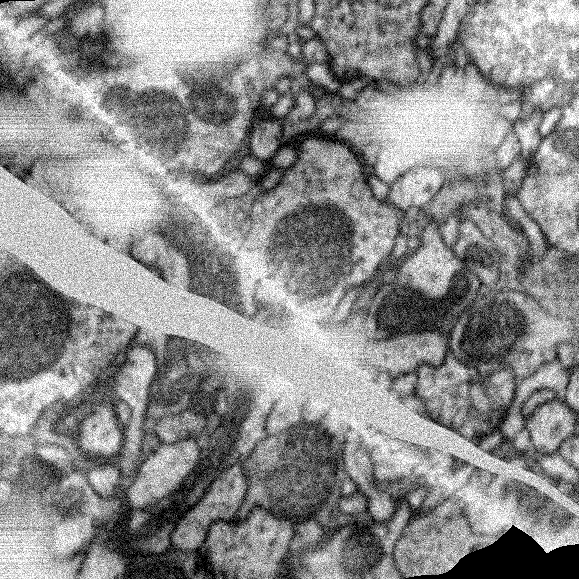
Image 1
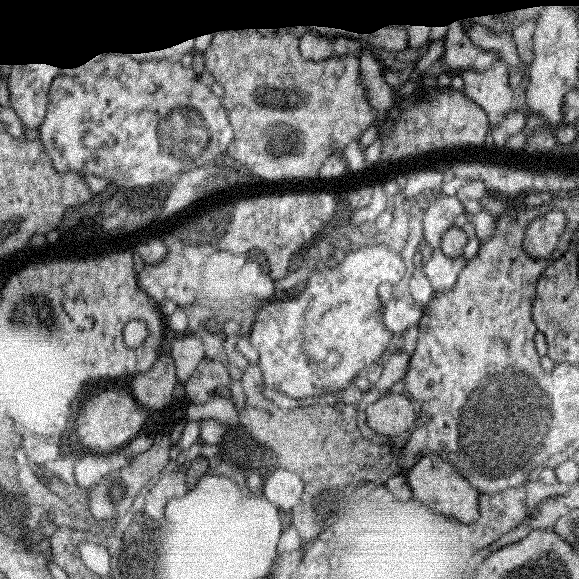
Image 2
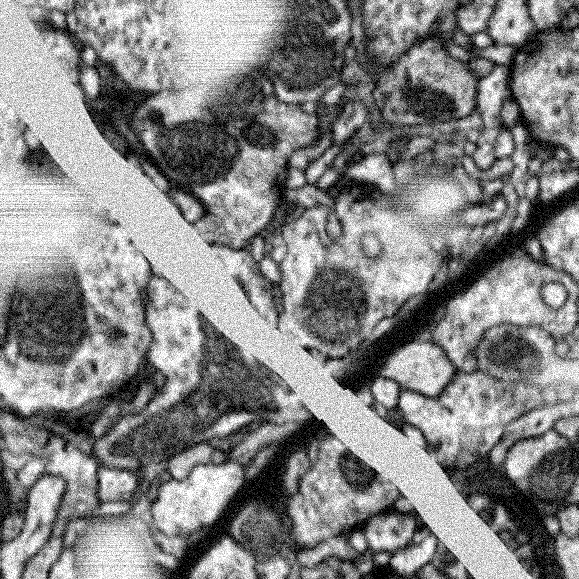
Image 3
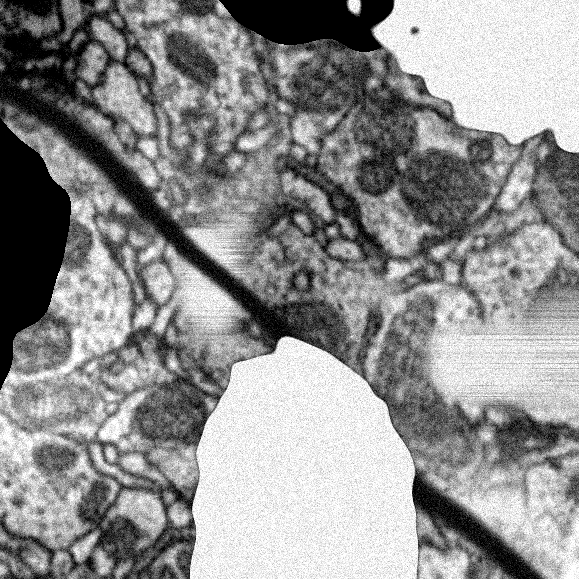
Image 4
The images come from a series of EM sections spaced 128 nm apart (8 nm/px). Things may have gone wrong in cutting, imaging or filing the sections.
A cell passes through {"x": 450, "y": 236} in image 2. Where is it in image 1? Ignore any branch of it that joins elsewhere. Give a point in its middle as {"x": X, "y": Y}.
{"x": 414, "y": 188}

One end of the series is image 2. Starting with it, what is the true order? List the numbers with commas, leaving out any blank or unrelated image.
2, 3, 4, 1

